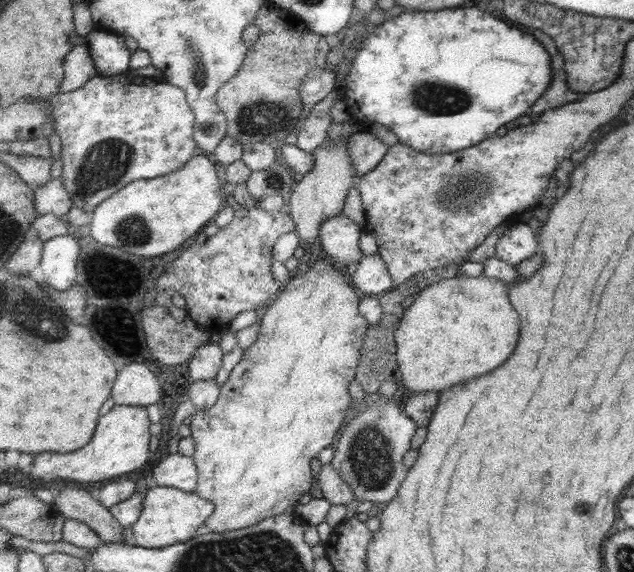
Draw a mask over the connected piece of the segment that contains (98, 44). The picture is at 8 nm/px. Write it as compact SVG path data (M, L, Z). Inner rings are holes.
M93 29L86 39L93 55L94 66L101 76L116 76L130 69L131 53L127 51L121 37Z

